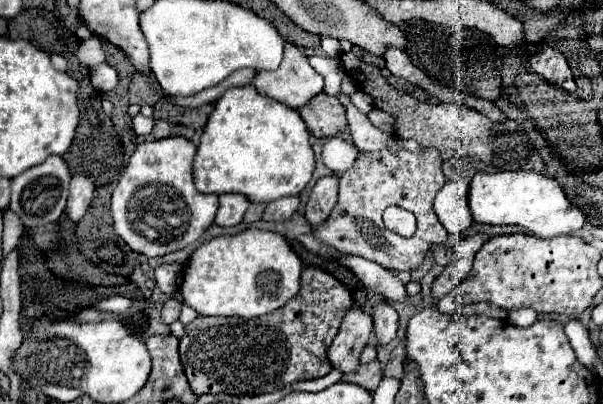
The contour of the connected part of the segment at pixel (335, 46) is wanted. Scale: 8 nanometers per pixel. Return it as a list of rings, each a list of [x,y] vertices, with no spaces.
[[[321,36],[321,48],[329,58],[339,58],[339,54],[341,54],[339,42],[335,38],[331,38],[331,36]]]

